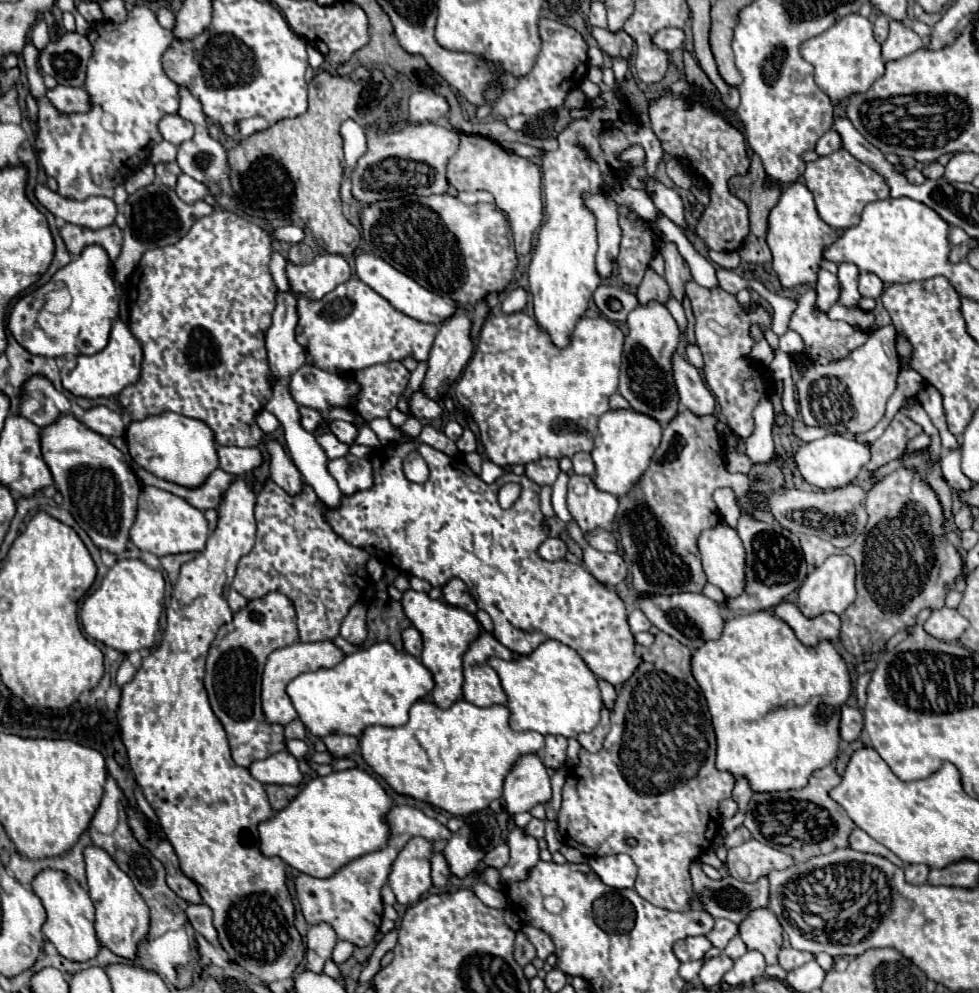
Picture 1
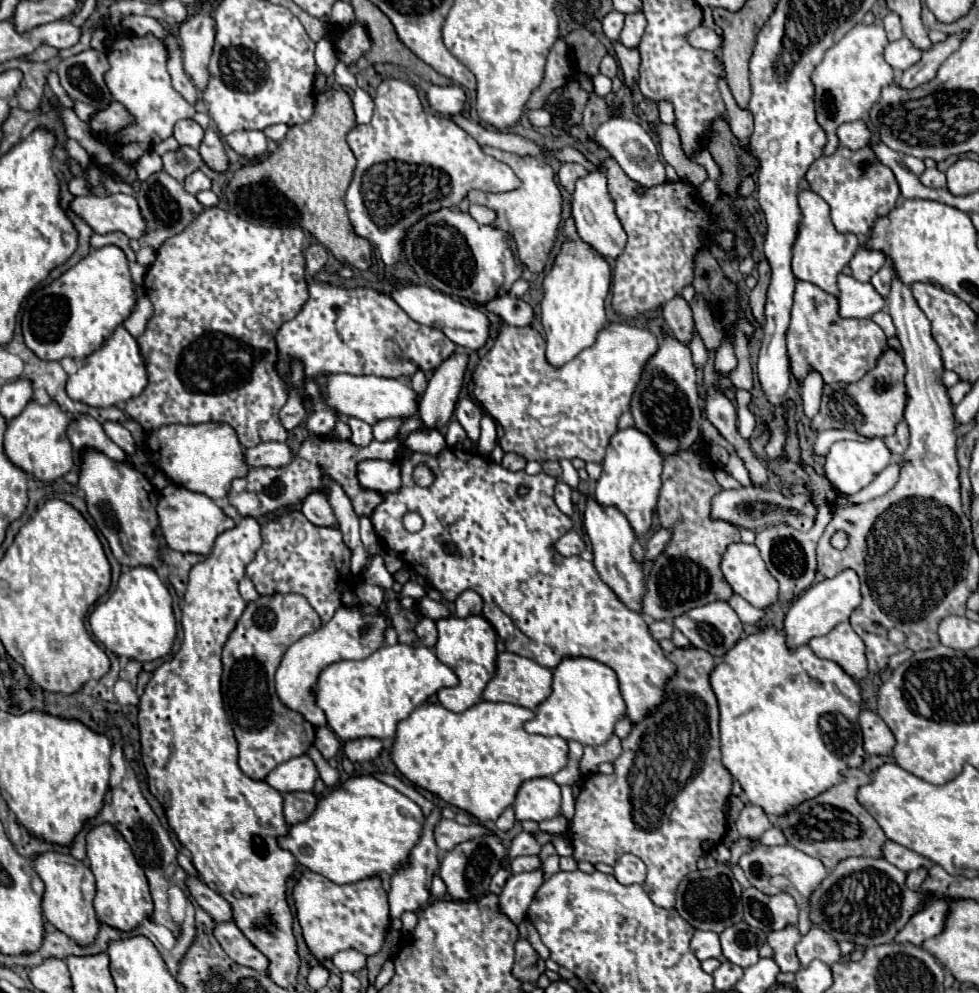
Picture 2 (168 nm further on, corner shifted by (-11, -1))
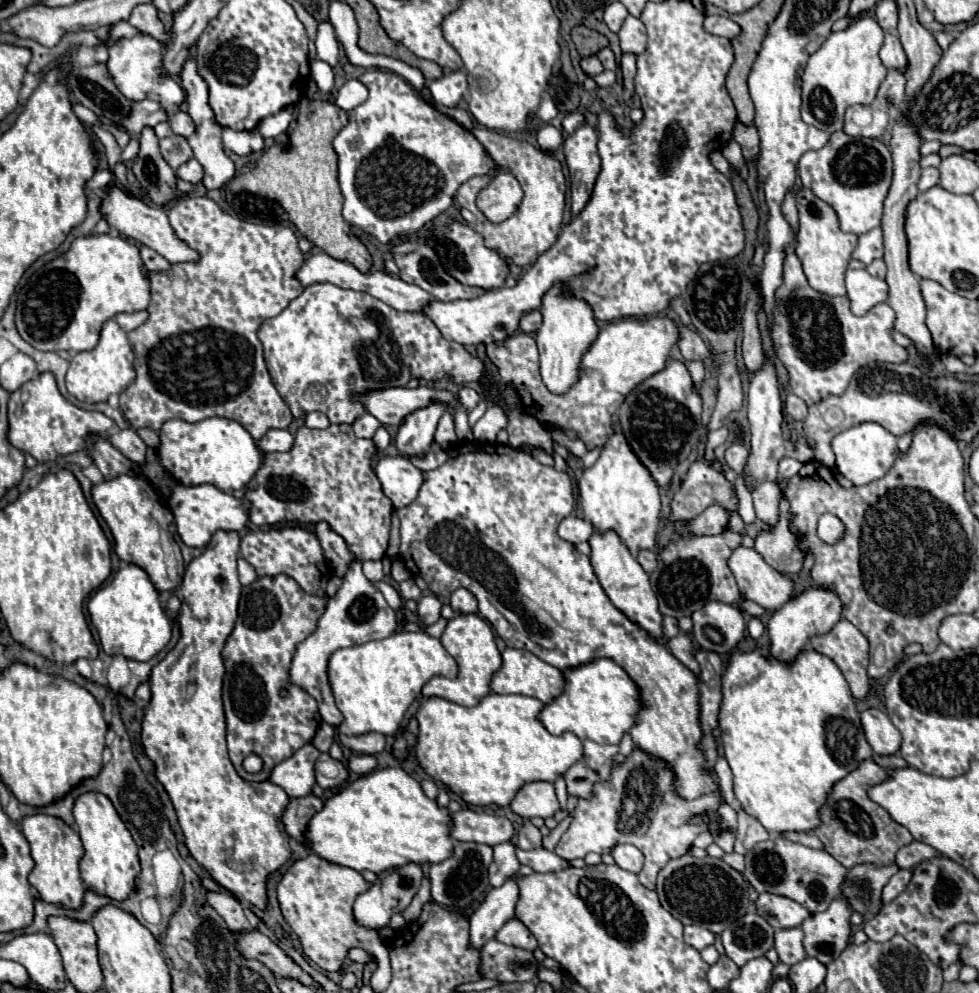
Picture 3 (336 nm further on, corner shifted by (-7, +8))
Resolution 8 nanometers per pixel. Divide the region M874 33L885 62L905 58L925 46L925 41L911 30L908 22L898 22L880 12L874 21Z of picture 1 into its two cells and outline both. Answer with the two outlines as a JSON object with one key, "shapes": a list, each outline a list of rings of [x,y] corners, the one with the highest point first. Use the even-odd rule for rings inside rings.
{"shapes":[[[[877,12],[877,16],[874,21],[874,33],[877,42],[879,42],[879,45],[881,45],[882,42],[885,42],[886,38],[888,38],[889,32],[890,18],[885,16],[885,14]]],[[[890,19],[890,32],[885,42],[881,43],[883,61],[899,60],[925,46],[925,41],[911,30],[908,22]]]]}

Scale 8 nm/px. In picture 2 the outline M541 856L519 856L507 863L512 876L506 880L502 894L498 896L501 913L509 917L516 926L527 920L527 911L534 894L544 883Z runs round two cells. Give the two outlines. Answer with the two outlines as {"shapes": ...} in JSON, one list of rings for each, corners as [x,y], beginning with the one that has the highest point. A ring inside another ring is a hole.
{"shapes":[[[[539,855],[519,856],[511,859],[510,862],[507,863],[507,867],[510,868],[513,874],[531,872],[542,866],[541,860],[542,858]]],[[[543,867],[531,872],[513,874],[506,880],[502,894],[498,896],[501,913],[509,917],[516,926],[527,920],[527,911],[534,894],[544,883]]]]}

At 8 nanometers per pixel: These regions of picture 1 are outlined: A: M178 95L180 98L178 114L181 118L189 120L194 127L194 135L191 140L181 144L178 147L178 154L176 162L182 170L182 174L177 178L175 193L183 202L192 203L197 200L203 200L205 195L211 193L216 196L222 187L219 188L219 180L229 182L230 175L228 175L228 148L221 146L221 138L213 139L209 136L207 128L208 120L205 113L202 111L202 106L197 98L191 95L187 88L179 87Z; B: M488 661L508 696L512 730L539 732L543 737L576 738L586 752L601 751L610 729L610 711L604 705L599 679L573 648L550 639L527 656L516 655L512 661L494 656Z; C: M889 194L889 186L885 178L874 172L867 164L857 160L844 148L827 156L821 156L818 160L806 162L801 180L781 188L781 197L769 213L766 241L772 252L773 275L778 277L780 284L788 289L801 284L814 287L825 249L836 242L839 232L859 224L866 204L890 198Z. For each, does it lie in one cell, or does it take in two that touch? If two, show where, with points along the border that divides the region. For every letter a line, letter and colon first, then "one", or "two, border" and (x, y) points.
A: two, border (182, 173), (186, 173), (200, 181), (208, 192)
B: two, border (605, 706), (601, 710), (599, 721), (594, 728), (590, 731), (582, 732), (575, 737)
C: two, border (802, 179), (802, 182), (813, 196), (818, 215), (838, 232)

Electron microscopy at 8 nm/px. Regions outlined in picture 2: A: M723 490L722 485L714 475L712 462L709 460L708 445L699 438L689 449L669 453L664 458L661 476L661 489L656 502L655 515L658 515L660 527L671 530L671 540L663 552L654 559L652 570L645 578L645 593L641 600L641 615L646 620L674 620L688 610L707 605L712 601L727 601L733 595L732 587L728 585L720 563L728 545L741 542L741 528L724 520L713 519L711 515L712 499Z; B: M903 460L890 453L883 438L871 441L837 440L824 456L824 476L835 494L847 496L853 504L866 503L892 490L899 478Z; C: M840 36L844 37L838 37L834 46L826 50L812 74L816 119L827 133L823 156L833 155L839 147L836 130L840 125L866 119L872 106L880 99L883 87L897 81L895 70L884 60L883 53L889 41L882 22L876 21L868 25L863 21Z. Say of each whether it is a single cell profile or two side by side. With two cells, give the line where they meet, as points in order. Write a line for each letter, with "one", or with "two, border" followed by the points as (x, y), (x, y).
A: one
B: two, border (897, 458), (890, 462), (869, 483), (857, 492), (847, 496)
C: one

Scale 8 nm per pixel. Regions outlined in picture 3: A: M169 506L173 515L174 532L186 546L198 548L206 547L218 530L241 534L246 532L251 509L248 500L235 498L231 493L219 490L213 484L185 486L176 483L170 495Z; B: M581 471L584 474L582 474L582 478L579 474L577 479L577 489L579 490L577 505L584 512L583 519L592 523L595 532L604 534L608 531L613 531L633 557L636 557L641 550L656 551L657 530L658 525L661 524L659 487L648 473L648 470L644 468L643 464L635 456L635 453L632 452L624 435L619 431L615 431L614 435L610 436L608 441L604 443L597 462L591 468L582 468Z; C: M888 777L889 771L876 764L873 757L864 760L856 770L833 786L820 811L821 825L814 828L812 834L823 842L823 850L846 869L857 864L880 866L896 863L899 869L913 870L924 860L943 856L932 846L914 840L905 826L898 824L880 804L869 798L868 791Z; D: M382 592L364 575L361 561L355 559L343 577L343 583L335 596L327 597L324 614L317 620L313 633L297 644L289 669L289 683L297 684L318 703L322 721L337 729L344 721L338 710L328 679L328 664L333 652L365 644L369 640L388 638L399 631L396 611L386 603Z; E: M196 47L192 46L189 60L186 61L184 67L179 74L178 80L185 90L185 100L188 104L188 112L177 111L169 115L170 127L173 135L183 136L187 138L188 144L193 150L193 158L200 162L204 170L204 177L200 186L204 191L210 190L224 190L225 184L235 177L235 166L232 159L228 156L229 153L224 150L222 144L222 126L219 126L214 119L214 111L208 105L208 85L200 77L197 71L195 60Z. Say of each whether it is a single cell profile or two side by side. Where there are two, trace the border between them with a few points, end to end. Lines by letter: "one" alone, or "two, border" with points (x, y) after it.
A: one
B: one
C: two, border (913, 841), (904, 845), (895, 854), (895, 862)
D: one
E: two, border (187, 112), (187, 115), (194, 124), (194, 130), (187, 139)

